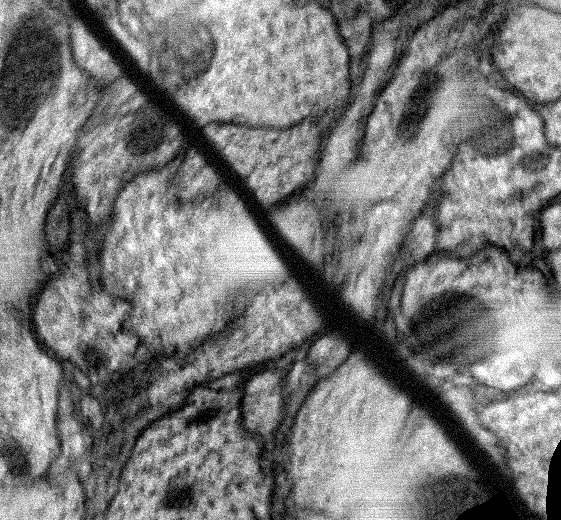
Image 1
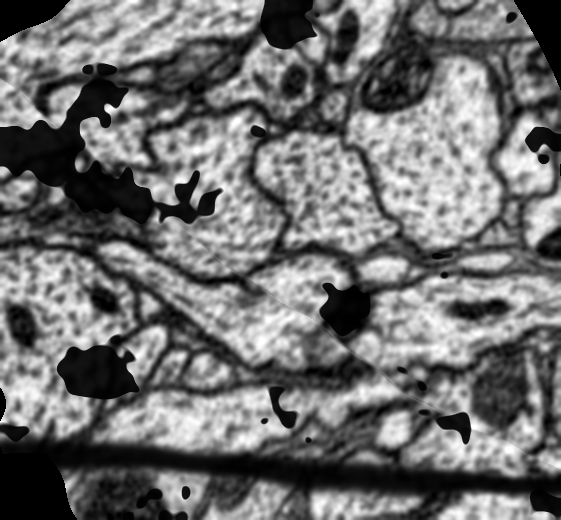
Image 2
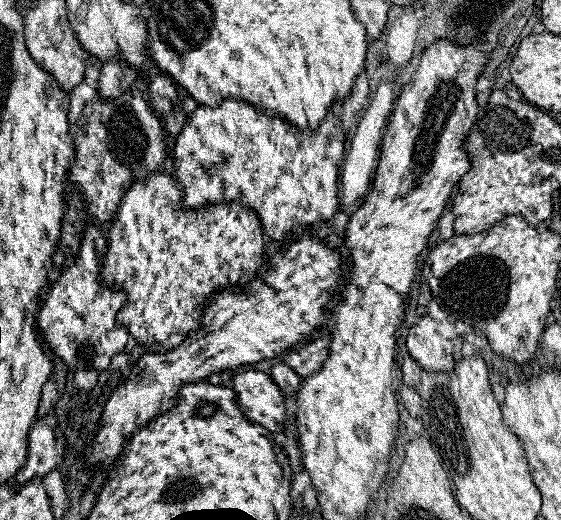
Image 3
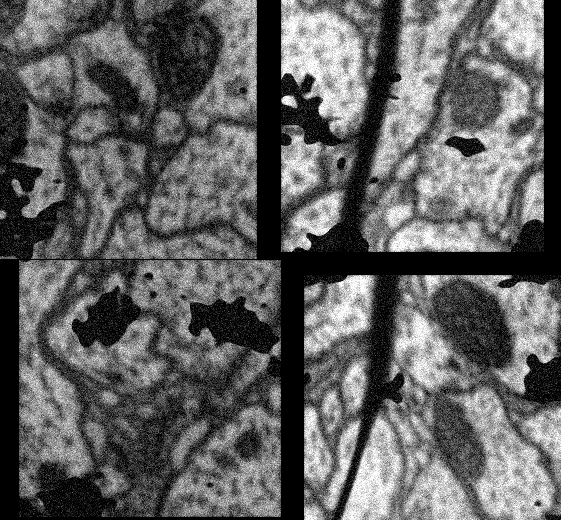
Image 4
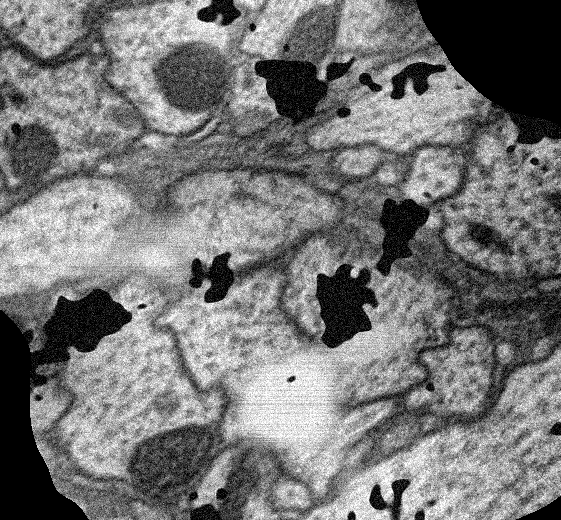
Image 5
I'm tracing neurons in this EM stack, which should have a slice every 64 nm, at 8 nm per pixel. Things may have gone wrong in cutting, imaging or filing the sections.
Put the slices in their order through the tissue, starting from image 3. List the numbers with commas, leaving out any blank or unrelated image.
3, 1, 2, 4, 5

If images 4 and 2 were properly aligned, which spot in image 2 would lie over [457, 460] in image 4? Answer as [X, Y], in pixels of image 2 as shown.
[222, 482]

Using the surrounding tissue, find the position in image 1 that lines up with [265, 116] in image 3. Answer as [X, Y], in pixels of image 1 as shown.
[246, 126]

